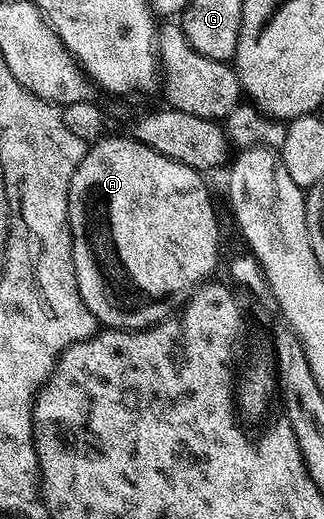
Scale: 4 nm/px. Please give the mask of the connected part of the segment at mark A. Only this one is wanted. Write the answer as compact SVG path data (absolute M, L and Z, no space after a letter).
M105 135L89 147L88 153L82 158L78 170L74 170L74 178L70 182L68 191L68 225L72 235L72 257L74 258L74 274L78 282L78 290L82 294L82 302L94 314L94 318L105 329L123 328L125 330L139 330L153 324L159 324L169 315L172 307L175 309L181 303L179 292L187 293L195 289L201 282L207 281L208 276L216 268L220 260L220 230L216 222L216 210L212 206L212 196L204 185L205 177L195 168L186 166L182 162L174 162L174 158L166 158L158 154L150 146L146 146L131 135Z

